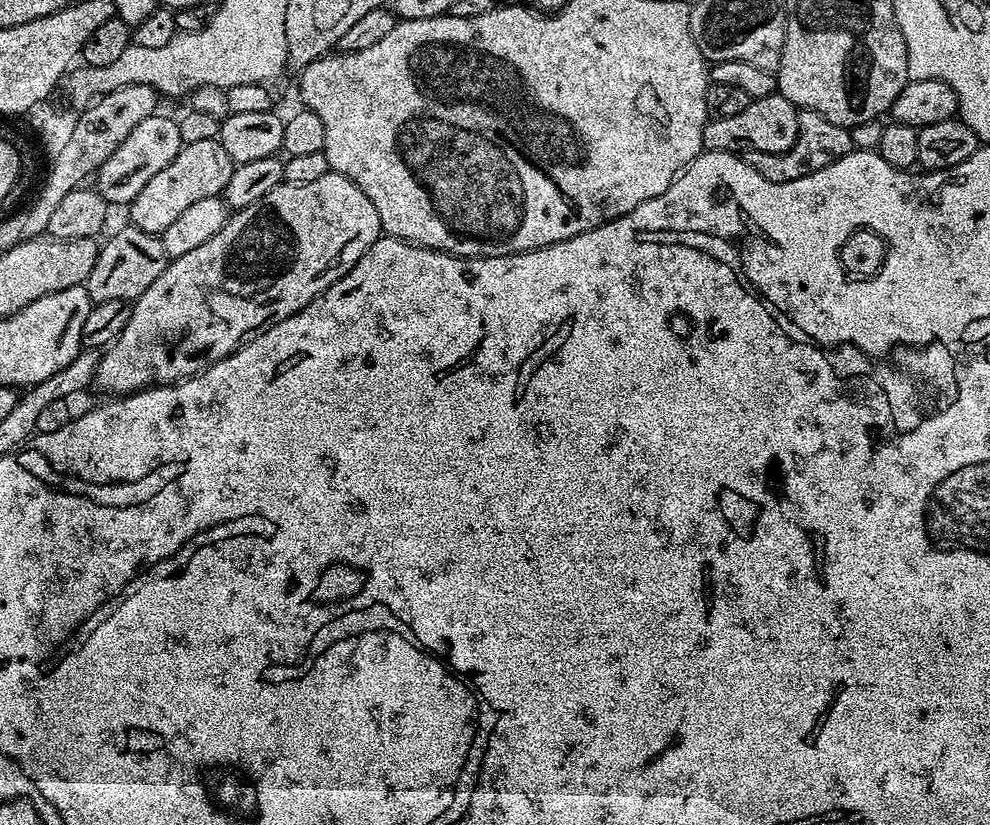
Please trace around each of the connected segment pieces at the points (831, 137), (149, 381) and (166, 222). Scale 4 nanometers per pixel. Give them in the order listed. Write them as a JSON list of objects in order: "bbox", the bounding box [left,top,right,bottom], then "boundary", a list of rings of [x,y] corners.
[{"bbox":[743,108,854,182],"boundary":[[[809,108],[803,109],[798,118],[798,138],[790,150],[778,154],[766,154],[762,150],[743,153],[743,158],[753,170],[758,170],[766,182],[794,182],[798,178],[806,178],[806,174],[814,174],[814,170],[822,170],[822,166],[830,166],[830,162],[838,162],[846,154],[854,151],[851,131],[818,114]]]},{"bbox":[95,170,381,394],"boundary":[[[330,170],[314,182],[282,182],[274,186],[258,202],[233,211],[214,238],[202,242],[190,254],[169,259],[162,274],[132,304],[126,330],[103,349],[96,367],[95,387],[108,392],[104,394],[127,394],[197,376],[235,352],[257,332],[302,311],[331,284],[341,280],[381,235],[374,202],[342,174]]]},{"bbox":[126,139,233,232],"boundary":[[[219,139],[183,145],[174,162],[170,162],[166,170],[158,170],[158,174],[154,174],[154,178],[150,178],[150,182],[146,182],[146,186],[142,186],[131,204],[127,205],[126,212],[132,219],[129,221],[144,232],[164,232],[166,226],[170,226],[170,222],[181,216],[193,202],[220,196],[226,182],[230,182],[233,167],[230,154],[226,154]]]}]

